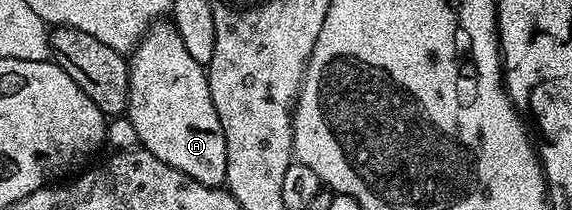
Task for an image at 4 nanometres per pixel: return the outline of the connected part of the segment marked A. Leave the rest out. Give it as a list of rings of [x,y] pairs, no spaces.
[[[156,21],[139,39],[129,58],[127,75],[129,96],[125,118],[131,121],[131,126],[139,137],[138,145],[157,156],[157,160],[161,160],[165,165],[185,172],[187,178],[206,186],[222,187],[227,180],[225,132],[221,128],[221,120],[217,120],[213,96],[209,96],[207,71],[201,64],[197,64],[197,60],[193,60],[193,56],[189,56],[185,43],[170,21]]]

